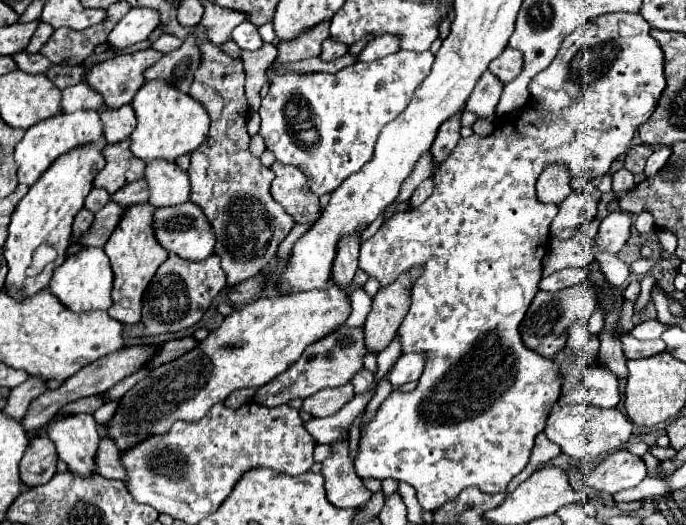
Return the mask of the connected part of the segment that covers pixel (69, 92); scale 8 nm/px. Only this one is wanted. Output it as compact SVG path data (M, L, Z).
M80 82L72 88L66 88L62 92L62 112L76 112L76 110L104 110L106 104L102 96L92 90L88 84Z

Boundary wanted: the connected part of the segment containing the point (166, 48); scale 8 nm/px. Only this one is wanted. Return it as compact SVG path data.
M162 34L162 36L152 44L152 48L156 48L156 50L158 50L158 52L162 52L162 54L168 54L168 52L172 52L172 50L180 48L180 44L182 44L182 40L180 40L180 38L170 36L170 34Z

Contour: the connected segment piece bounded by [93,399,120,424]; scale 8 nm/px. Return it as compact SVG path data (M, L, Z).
M120 399L114 400L112 402L107 402L98 410L96 410L96 412L93 414L96 422L98 424L108 422L108 420L114 415L114 412L116 412L116 408L118 408L118 402L120 402Z

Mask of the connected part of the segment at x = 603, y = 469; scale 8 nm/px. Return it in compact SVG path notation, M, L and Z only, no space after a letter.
M618 450L608 454L590 474L586 476L586 486L598 492L616 494L626 488L638 486L646 478L646 464L640 456L628 450Z

